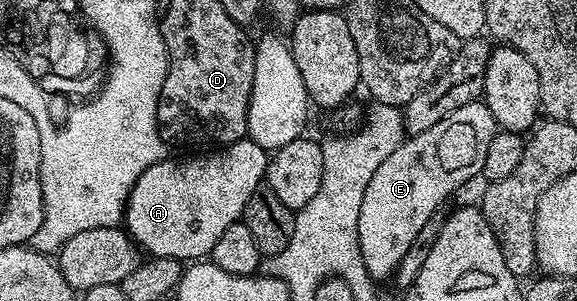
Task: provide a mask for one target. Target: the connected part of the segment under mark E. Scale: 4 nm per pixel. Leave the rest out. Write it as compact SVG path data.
M480 100L470 102L457 112L445 116L429 132L421 132L404 140L391 156L382 161L377 172L365 188L365 196L362 197L361 214L358 217L357 236L360 237L361 256L368 272L376 280L390 279L394 275L405 252L413 246L413 240L417 232L425 227L427 221L434 219L439 213L439 205L450 194L455 194L466 182L477 179L483 173L485 164L485 152L489 152L489 140L497 132L493 112L489 112L487 103Z

